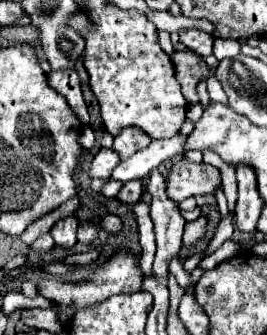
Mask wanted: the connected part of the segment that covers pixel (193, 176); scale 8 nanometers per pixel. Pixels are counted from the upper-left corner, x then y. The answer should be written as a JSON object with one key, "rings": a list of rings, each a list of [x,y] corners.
{"rings":[[[181,158],[167,174],[167,196],[175,202],[191,196],[215,196],[219,188],[221,172],[205,162],[193,164],[187,158]]]}

